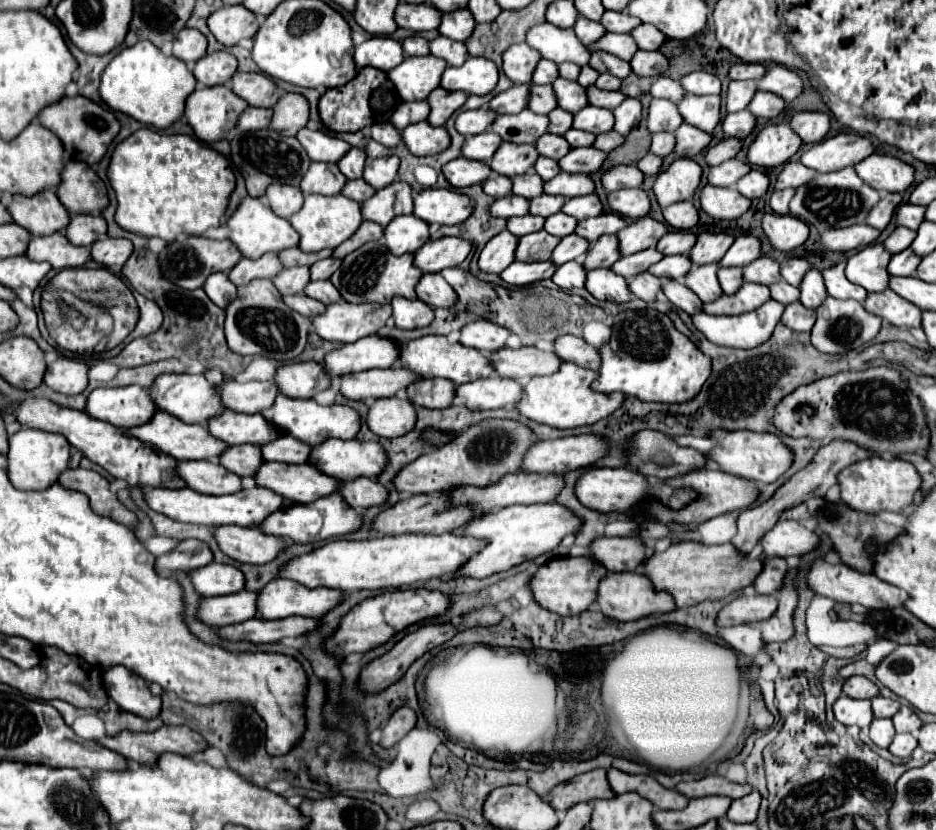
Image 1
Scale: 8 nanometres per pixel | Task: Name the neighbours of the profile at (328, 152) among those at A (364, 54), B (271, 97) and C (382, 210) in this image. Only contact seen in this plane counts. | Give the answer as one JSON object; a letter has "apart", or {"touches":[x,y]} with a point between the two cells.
{"A":"apart","B":"apart","C":"apart"}

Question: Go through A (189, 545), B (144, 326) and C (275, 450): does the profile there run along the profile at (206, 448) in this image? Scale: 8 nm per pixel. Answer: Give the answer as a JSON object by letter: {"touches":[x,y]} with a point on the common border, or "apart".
{"A":"apart","B":"apart","C":"apart"}

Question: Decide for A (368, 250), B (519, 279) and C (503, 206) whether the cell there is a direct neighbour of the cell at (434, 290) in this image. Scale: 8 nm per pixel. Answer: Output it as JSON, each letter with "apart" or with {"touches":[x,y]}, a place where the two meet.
{"A":{"touches":[416,285]},"B":"apart","C":"apart"}

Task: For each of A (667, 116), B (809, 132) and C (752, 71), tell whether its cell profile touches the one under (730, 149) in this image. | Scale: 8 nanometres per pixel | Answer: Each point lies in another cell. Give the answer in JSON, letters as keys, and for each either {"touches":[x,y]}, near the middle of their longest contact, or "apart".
{"A":"apart","B":"apart","C":"apart"}

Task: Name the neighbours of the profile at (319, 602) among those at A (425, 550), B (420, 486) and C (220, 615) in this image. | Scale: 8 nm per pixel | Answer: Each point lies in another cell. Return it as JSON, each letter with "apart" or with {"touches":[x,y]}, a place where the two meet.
{"A":{"touches":[309,587]},"B":"apart","C":{"touches":[256,604]}}

